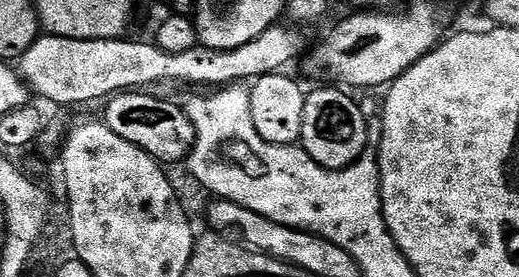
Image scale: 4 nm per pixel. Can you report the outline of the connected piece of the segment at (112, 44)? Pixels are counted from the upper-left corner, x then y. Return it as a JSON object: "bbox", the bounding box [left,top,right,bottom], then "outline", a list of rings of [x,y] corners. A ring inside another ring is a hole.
{"bbox":[17,24,309,106],"outline":[[[276,24],[270,26],[257,40],[249,40],[249,44],[241,44],[241,48],[232,50],[214,50],[204,46],[189,48],[184,54],[170,54],[165,52],[154,41],[130,42],[130,37],[106,38],[105,40],[81,40],[69,36],[57,36],[44,33],[17,60],[17,73],[22,78],[28,91],[55,106],[83,106],[86,102],[99,102],[111,97],[112,94],[124,92],[143,92],[148,88],[155,88],[158,82],[189,82],[197,88],[222,88],[226,85],[247,84],[256,78],[263,78],[267,74],[282,71],[295,57],[306,55],[309,45],[303,39],[302,29],[294,25]]]}

